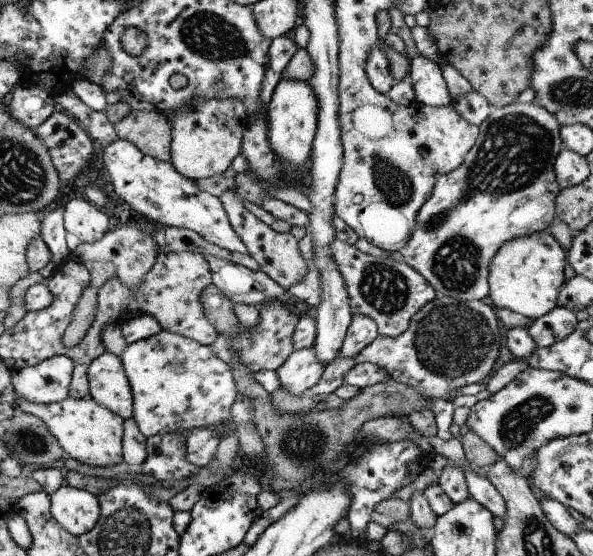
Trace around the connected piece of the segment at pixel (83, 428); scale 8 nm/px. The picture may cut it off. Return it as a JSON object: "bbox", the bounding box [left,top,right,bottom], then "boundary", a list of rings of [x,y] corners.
{"bbox":[16,395,124,467],"boundary":[[[91,395],[82,398],[69,396],[60,402],[34,404],[25,397],[16,397],[17,408],[33,414],[45,422],[49,431],[57,438],[64,449],[65,456],[71,456],[82,464],[97,467],[111,467],[124,461],[122,458],[122,439],[124,436],[124,419],[110,409],[100,406]]]}

